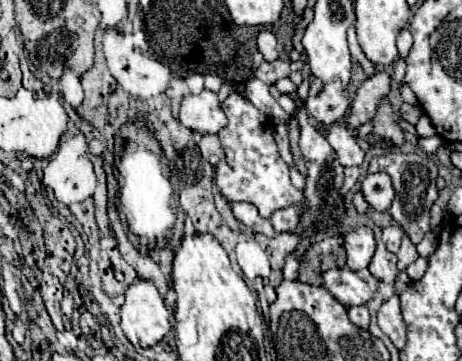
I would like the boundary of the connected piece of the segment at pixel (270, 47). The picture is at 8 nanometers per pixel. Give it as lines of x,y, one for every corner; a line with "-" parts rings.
260,32
258,34
258,50
264,54
266,62
278,60
278,50
276,50
276,36
272,32

